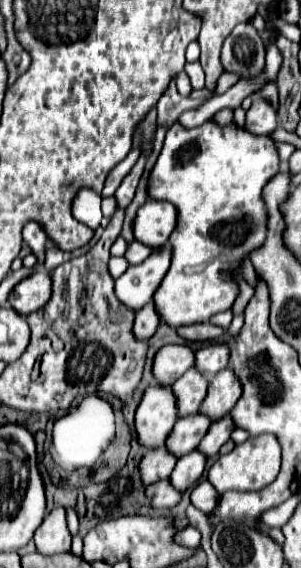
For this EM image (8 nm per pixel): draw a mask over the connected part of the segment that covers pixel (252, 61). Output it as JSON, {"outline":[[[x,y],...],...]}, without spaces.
{"outline":[[[241,23],[225,39],[221,63],[227,73],[239,73],[241,79],[249,79],[263,73],[265,55],[260,32],[251,23]]]}

